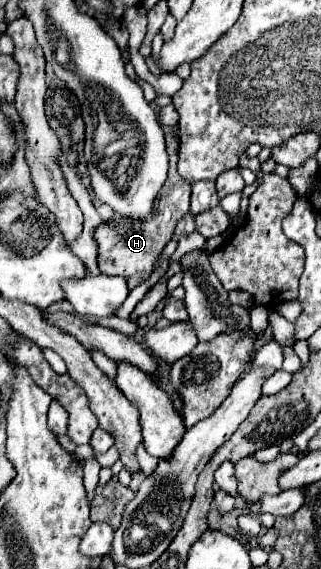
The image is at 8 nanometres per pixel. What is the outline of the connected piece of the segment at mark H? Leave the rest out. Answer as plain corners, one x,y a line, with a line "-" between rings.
167,133
167,155
169,155
169,175
167,181
163,183
159,195
155,197
153,203
153,217
147,221
141,219
131,219
131,217
121,217
115,213
111,223
101,223
95,229
95,243
97,243
97,265
103,275
123,275
127,279
129,289
137,287
145,279
151,277
153,267
163,253
165,245
171,241
175,233
175,225
189,213
189,195
191,195
191,185
177,173
177,153
179,153
179,143
177,139

